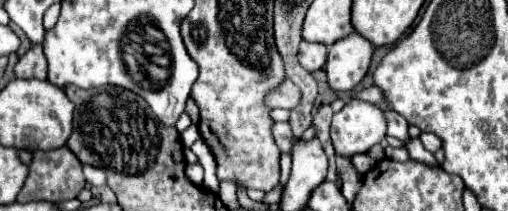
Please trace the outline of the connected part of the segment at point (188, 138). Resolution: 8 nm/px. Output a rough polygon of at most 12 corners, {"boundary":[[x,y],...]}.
{"boundary":[[191,124],[180,134],[183,146],[190,148],[201,138],[198,126]]}

